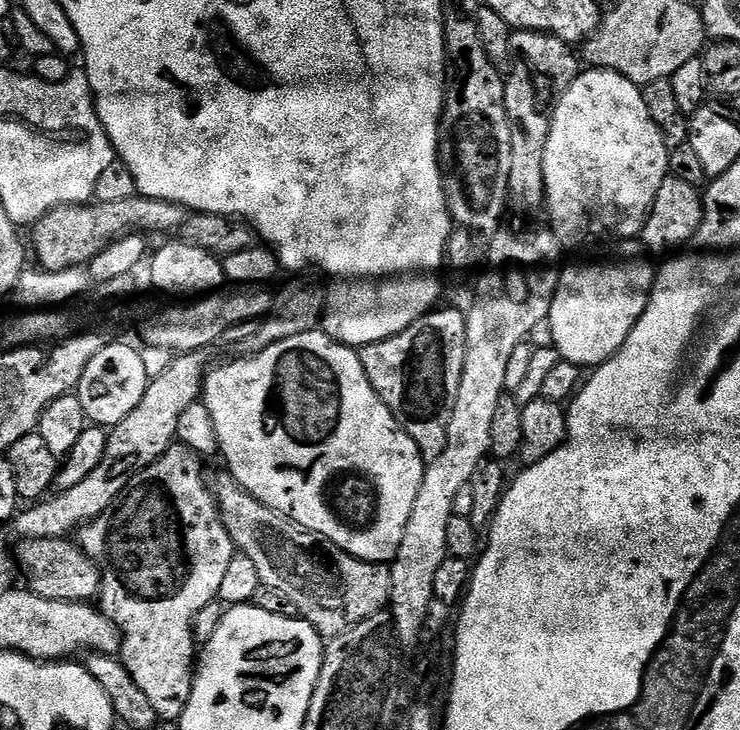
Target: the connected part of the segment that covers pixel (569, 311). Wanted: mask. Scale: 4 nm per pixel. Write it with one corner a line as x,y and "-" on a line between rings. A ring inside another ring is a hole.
624,252
609,260
592,260
561,271
546,321
546,328
552,331
551,343
560,352
561,361
592,370
612,359
624,345
630,330
642,318
652,293
654,267
647,260
649,257
640,252

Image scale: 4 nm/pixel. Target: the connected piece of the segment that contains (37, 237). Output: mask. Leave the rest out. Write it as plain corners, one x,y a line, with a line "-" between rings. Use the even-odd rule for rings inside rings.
139,194
122,198
122,202
66,204
50,210
31,225
30,252
36,255
35,263
46,270
78,268
87,265
107,244
125,234
179,233
189,215
188,209
180,204

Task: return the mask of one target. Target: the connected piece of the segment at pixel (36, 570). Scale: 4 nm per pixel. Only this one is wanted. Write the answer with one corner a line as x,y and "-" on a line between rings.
42,536
28,538
20,549
15,549
14,560
28,579
26,588
36,596
53,599
54,602
92,602
100,595
100,569
83,552
79,543
68,538

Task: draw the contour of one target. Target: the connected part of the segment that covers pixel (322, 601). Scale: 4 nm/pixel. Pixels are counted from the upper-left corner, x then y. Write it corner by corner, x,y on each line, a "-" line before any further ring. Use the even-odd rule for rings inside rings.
230,474
223,475
217,478
216,484
214,480
214,495
216,503
220,505
220,517
236,545
237,553
254,562
261,585
276,590
284,599
292,600
298,605
301,617
311,622
321,636
340,636
366,618
379,615
387,607
392,592
392,571
387,565
372,565
354,559
334,546
334,542
324,540
322,534
306,530
301,524
294,523
287,516
258,502

